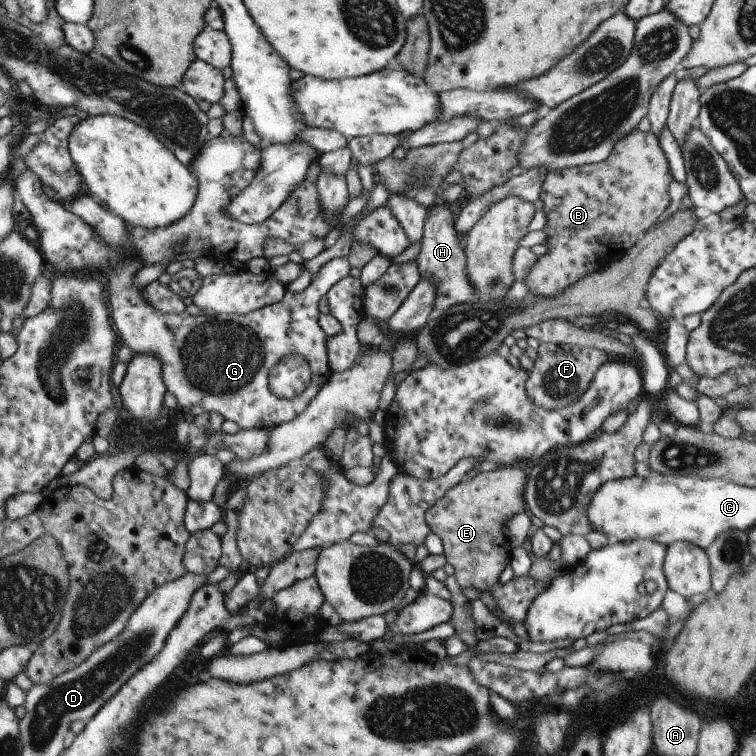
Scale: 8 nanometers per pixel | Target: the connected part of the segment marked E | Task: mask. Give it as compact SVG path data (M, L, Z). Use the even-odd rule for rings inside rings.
M513 465L499 466L494 471L482 471L475 477L461 481L426 514L433 533L444 540L448 563L455 568L455 578L460 588L476 588L491 592L491 586L500 580L509 564L511 548L505 544L503 528L517 512L528 511L526 484L528 476ZM465 564L473 566L465 570Z

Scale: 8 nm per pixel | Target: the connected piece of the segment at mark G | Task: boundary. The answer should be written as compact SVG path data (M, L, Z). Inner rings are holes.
M87 189L70 202L70 210L90 224L112 246L122 252L120 260L111 271L107 271L110 285L110 299L115 326L123 337L124 343L132 348L134 353L153 353L162 361L162 375L168 392L177 398L178 405L187 411L193 406L201 406L205 412L219 411L225 420L234 421L240 429L272 429L286 422L295 420L305 412L309 403L317 396L320 388L326 385L333 376L328 356L328 336L320 323L319 304L327 292L349 274L352 264L348 257L336 257L325 263L317 272L312 283L301 293L286 292L285 298L277 304L250 312L246 315L239 313L201 314L193 316L189 312L165 315L160 313L149 301L144 299L142 288L131 286L133 276L143 267L138 259L130 254L128 246L128 228L125 220L109 212L104 202L95 198ZM293 354L305 355L312 366L312 382L308 389L294 399L278 397L270 387L270 372L280 363L281 359Z

